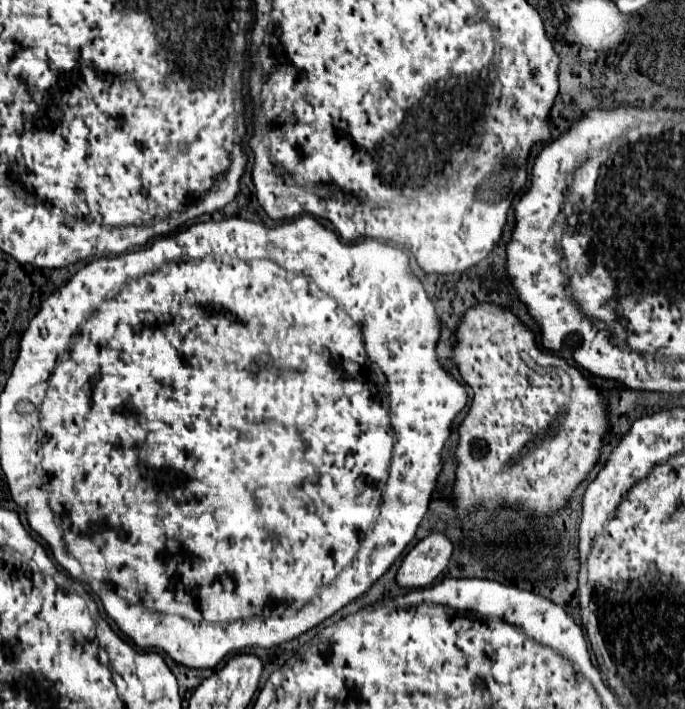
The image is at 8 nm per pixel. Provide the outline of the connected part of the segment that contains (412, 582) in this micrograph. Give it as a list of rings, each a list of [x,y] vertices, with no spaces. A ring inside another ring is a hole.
[[[430,533],[404,557],[396,583],[404,589],[428,587],[448,565],[454,545],[444,533]]]

